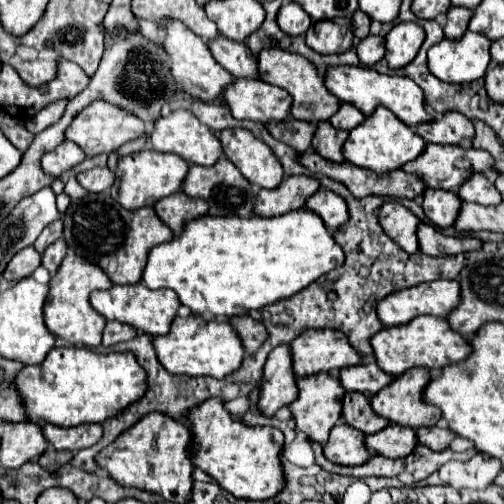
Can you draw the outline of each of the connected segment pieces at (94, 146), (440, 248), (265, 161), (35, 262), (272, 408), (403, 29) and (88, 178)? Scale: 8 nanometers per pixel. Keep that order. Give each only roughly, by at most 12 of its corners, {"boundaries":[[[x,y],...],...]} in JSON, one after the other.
{"boundaries":[[[96,100],[66,132],[88,158],[146,134],[130,112]],[[420,224],[420,252],[456,256],[482,248],[478,238],[444,236]],[[226,128],[224,154],[242,176],[274,190],[284,170],[250,130]],[[32,246],[10,260],[4,278],[18,282],[40,266],[42,256]],[[288,346],[270,352],[258,408],[274,416],[298,398]],[[398,22],[386,36],[390,68],[410,64],[424,30],[414,22]],[[108,168],[78,174],[88,192],[104,192],[114,184]]]}

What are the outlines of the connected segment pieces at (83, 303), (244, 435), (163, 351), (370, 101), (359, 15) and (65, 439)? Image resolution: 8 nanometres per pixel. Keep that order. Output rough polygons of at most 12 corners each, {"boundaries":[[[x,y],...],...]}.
{"boundaries":[[[70,252],[50,280],[48,330],[100,346],[106,318],[90,306],[114,284]],[[224,400],[190,412],[194,464],[230,494],[284,490],[284,434]],[[176,316],[154,338],[170,374],[224,378],[244,360],[232,324]],[[374,68],[326,70],[326,88],[366,116],[378,106],[410,128],[432,122],[424,94]],[[362,10],[352,16],[356,38],[366,38],[370,18]],[[46,424],[56,450],[78,452],[102,438],[100,424],[62,428]]]}

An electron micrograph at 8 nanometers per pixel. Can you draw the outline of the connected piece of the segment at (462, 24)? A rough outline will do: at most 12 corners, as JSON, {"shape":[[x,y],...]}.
{"shape":[[450,8],[444,36],[458,40],[468,30],[472,10]]}

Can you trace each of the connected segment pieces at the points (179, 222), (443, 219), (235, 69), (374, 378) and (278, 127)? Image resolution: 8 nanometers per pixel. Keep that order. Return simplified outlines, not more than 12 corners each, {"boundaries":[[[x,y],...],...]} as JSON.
{"boundaries":[[[184,192],[156,202],[154,212],[178,236],[188,220],[208,214]],[[432,190],[424,214],[440,228],[454,226],[462,200],[456,192]],[[224,36],[212,56],[234,78],[258,80],[258,60],[246,44]],[[378,364],[340,370],[348,392],[374,396],[394,378]],[[286,120],[266,124],[272,136],[296,152],[312,148],[316,124]]]}

